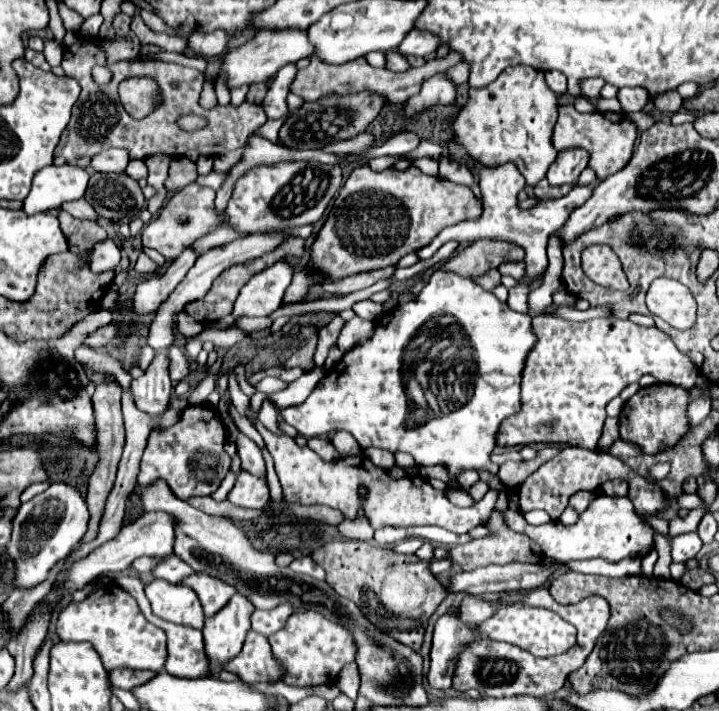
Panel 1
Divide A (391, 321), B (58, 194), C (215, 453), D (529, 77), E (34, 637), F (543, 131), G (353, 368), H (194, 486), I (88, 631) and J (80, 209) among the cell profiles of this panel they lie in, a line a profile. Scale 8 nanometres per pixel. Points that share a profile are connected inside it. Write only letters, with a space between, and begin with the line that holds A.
A G
B
C H
D F
E
I
J

